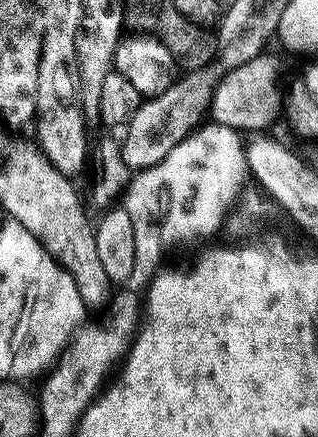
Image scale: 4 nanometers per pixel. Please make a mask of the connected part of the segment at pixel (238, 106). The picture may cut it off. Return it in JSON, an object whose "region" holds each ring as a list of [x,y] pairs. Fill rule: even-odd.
{"region":[[[262,53],[253,59],[226,71],[215,87],[209,110],[212,121],[229,126],[238,132],[263,132],[281,112],[281,92],[277,90],[279,60],[277,57]]]}

